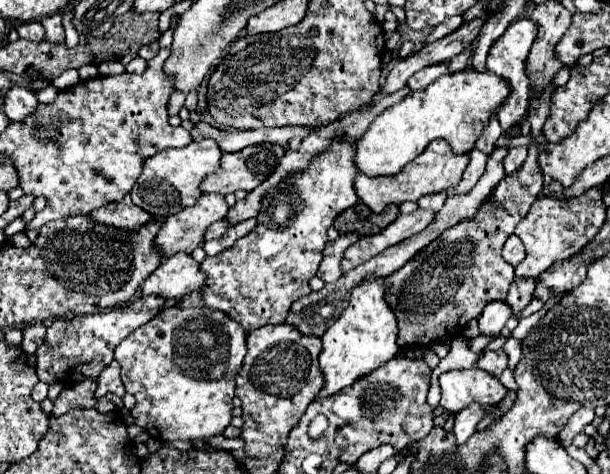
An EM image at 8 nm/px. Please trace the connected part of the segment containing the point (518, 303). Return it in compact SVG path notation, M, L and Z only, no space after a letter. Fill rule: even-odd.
M515 278L511 282L507 292L507 304L513 308L513 314L519 314L531 302L533 290L535 290L533 278Z

